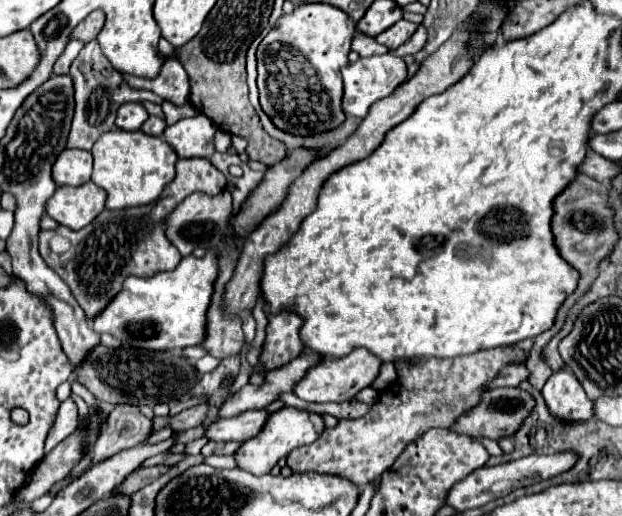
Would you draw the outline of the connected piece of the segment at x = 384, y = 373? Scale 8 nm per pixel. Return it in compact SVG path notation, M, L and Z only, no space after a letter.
M383 363L379 375L372 383L371 387L377 391L386 390L397 379L396 369L393 363Z

